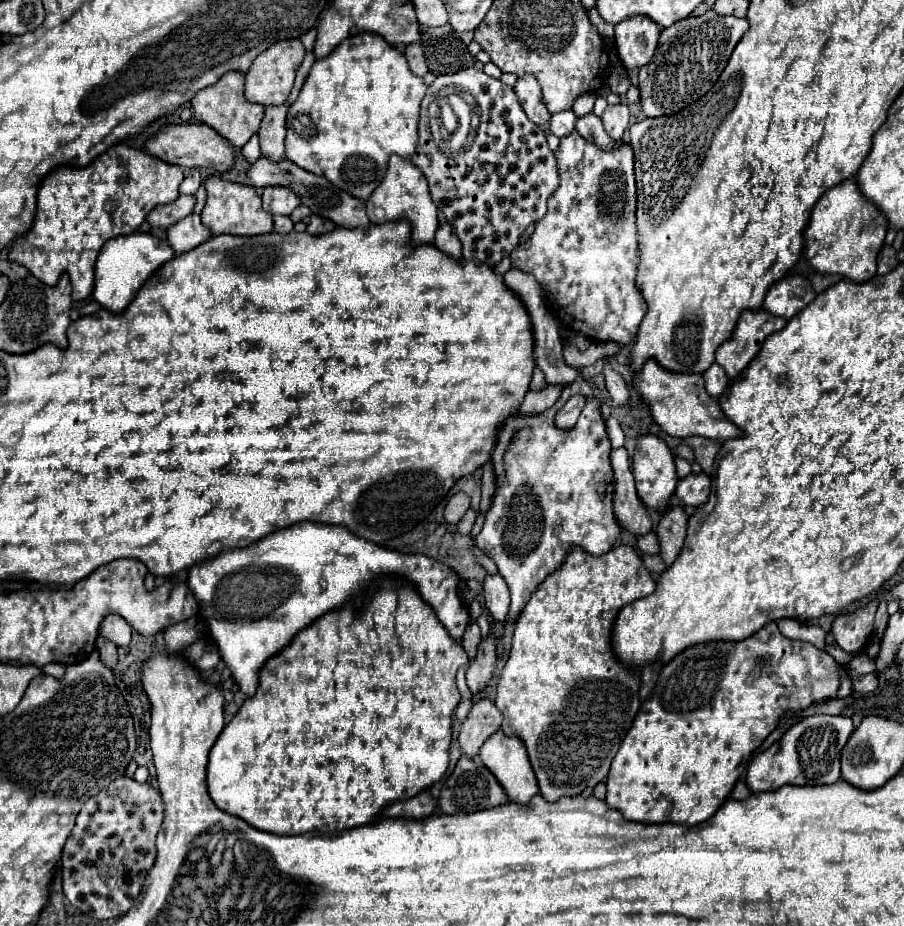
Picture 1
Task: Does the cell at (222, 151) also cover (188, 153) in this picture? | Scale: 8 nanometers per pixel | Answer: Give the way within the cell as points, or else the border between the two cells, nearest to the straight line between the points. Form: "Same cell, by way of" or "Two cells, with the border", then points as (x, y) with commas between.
Same cell, by way of (191, 147)

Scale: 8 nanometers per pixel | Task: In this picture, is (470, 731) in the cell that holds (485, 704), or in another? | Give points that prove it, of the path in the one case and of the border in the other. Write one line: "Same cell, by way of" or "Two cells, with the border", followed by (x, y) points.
Same cell, by way of (479, 719)

